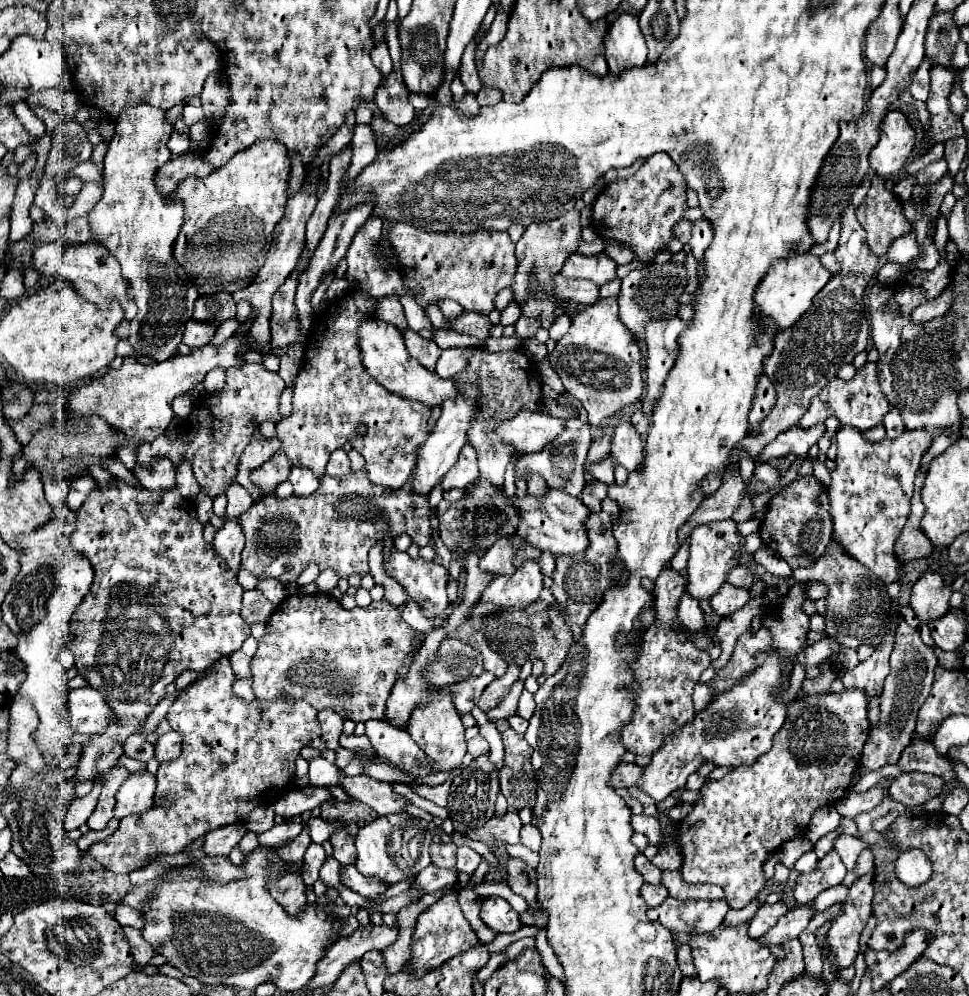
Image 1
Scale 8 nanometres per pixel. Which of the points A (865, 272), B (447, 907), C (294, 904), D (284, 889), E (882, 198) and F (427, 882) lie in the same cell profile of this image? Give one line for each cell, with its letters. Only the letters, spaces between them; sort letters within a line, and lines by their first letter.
A
B
C D
E
F

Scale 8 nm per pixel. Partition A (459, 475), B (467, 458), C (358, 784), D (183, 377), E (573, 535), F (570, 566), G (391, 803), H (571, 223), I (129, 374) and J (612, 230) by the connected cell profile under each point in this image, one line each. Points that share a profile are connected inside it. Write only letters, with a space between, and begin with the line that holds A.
A B
C G
D I
E
F
H
J

